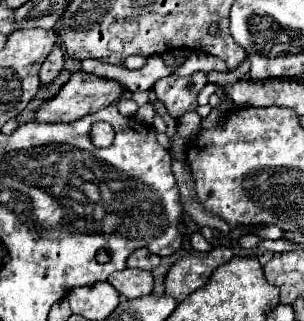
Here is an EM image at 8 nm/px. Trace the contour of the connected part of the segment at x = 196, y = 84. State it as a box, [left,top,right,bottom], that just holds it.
[154,71,208,119]

